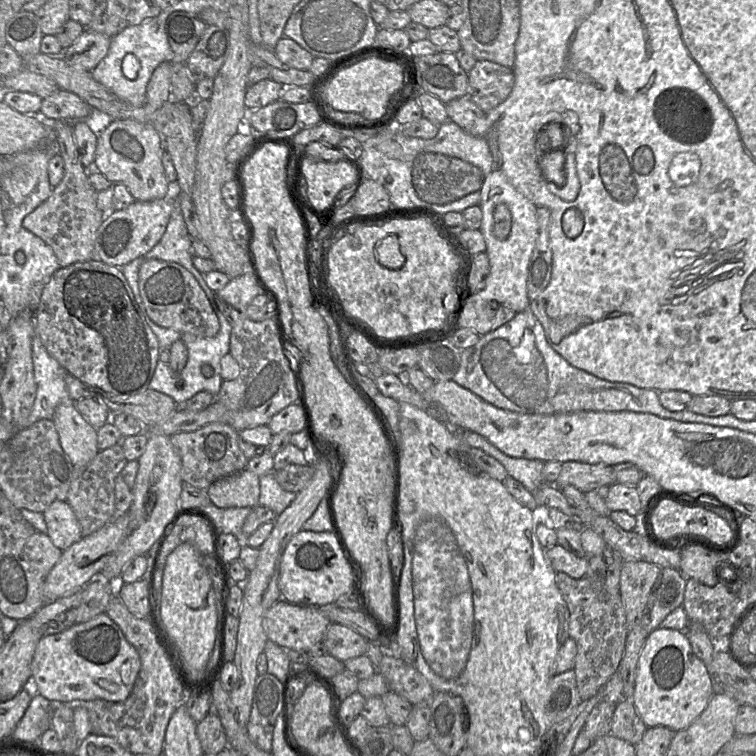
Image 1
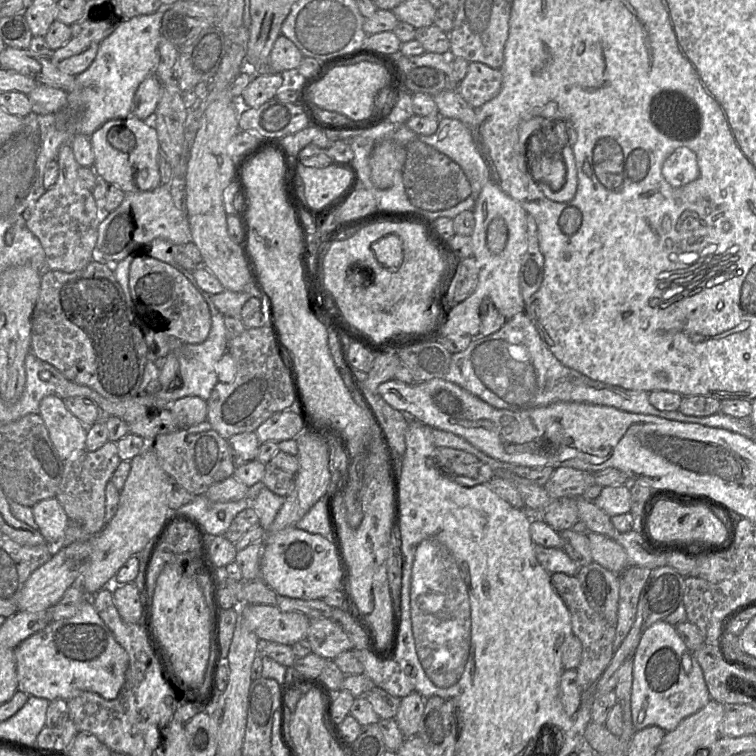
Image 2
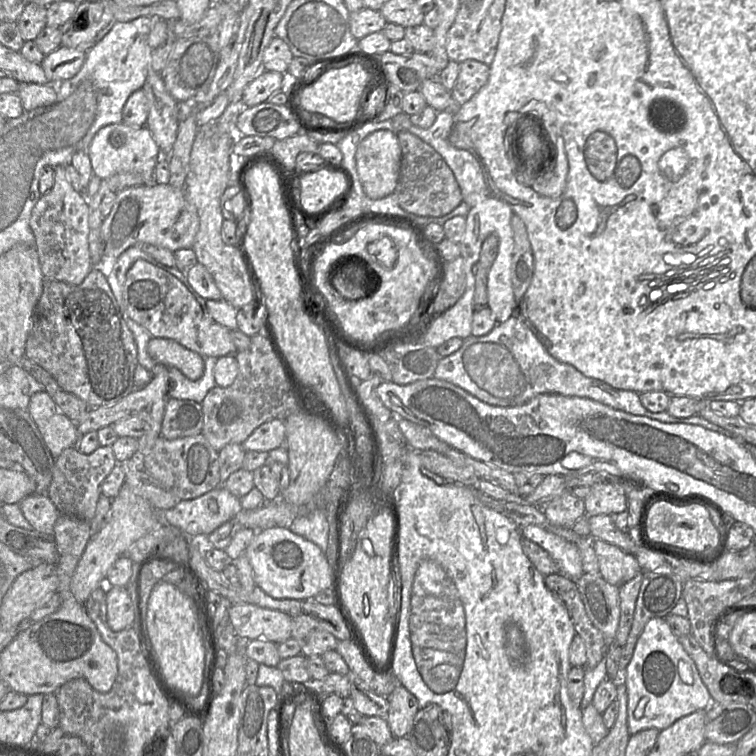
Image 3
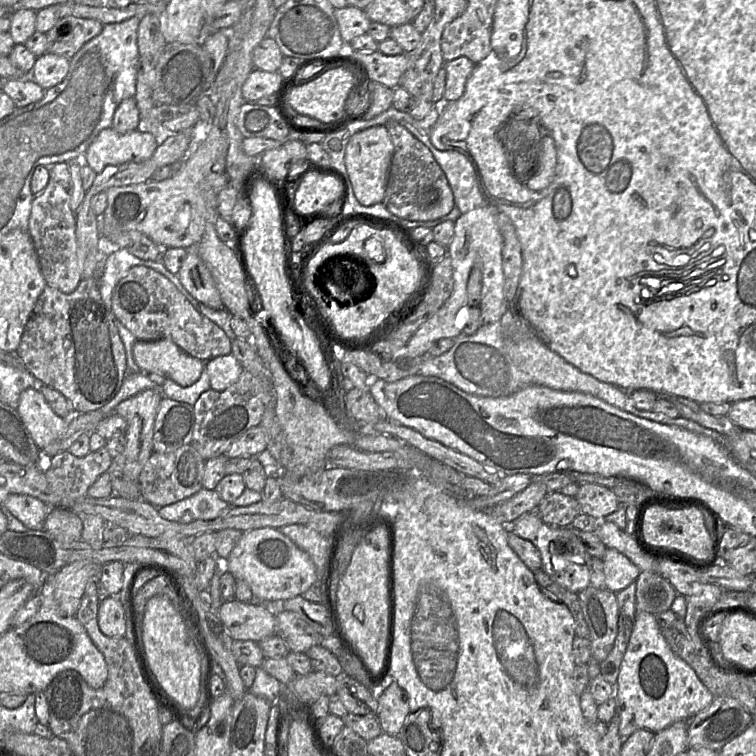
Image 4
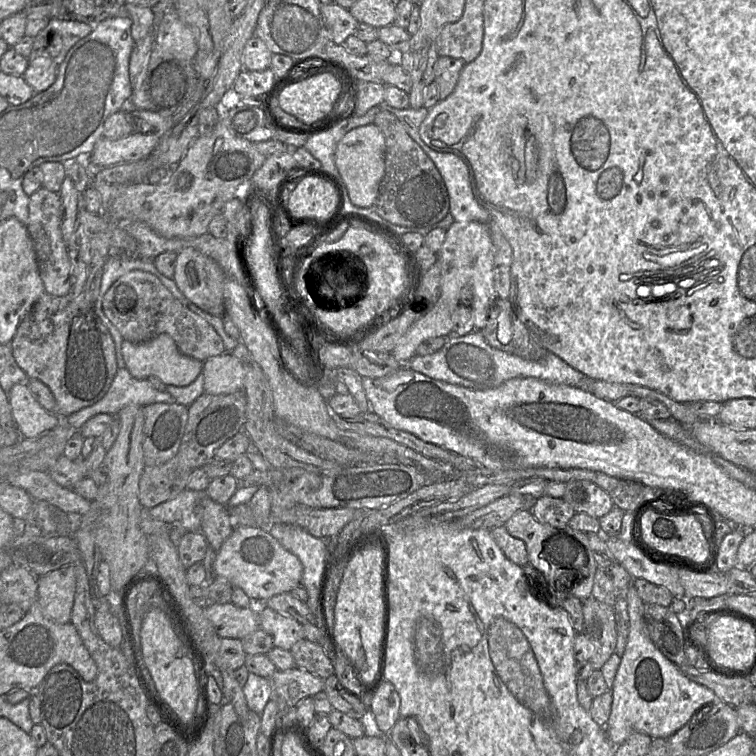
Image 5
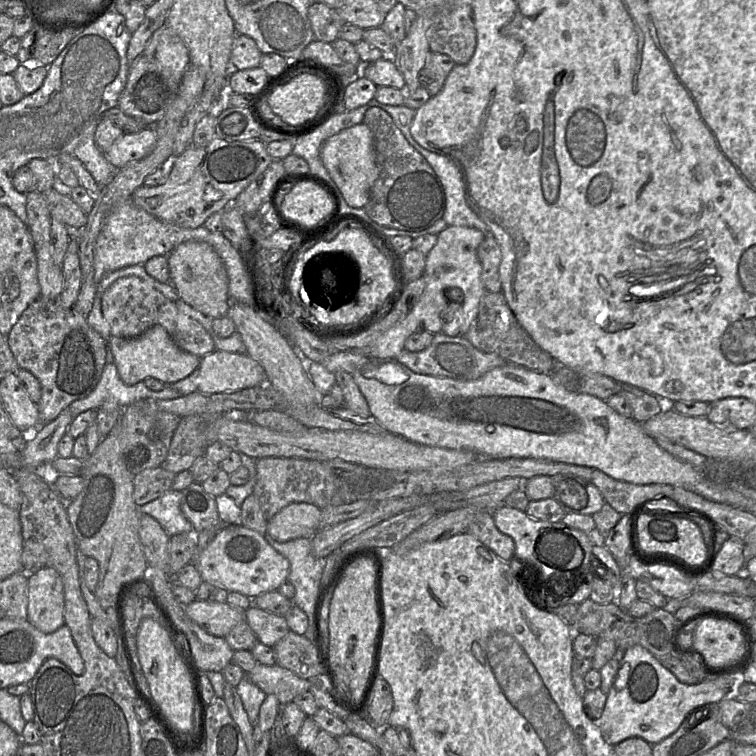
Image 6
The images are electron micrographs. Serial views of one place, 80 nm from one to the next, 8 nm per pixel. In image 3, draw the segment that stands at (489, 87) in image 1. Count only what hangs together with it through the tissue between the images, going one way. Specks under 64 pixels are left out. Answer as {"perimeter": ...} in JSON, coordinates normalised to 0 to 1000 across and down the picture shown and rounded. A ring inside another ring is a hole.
{"perimeter":[[[626,78],[607,83],[607,99],[597,119],[604,138],[620,134],[644,110],[647,93],[646,86]]]}

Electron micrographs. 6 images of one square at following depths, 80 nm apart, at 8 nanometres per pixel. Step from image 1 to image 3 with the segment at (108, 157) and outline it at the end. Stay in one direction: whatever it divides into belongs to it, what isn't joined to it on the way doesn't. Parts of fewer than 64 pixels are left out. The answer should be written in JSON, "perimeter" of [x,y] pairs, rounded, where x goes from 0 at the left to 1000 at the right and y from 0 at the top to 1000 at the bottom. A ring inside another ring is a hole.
{"perimeter":[[[161,161],[140,165],[124,179],[114,201],[123,230],[132,237],[157,229],[181,229],[187,231],[189,243],[206,242],[204,225],[210,212],[210,194],[193,167],[177,168]]]}

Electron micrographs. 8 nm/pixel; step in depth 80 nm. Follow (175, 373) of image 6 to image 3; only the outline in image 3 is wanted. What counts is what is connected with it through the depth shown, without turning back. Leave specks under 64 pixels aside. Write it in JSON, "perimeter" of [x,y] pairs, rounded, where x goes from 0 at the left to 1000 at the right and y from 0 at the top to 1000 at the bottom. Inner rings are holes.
{"perimeter":[[[201,446],[194,464],[206,480],[234,487],[251,503],[261,503],[269,495],[270,474],[229,448]]]}

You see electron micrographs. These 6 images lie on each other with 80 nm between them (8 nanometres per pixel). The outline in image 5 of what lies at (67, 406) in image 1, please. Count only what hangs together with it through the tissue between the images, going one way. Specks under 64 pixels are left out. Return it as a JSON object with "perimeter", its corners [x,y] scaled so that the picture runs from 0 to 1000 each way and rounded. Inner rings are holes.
{"perimeter":[[[20,508],[9,524],[17,554],[32,579],[48,579],[85,560],[50,533],[34,508]]]}

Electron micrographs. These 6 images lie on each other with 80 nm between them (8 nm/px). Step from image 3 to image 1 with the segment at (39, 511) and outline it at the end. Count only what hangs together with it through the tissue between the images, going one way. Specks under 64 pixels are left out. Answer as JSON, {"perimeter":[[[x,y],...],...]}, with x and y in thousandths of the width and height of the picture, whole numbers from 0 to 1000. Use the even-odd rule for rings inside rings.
{"perimeter":[[[71,663],[56,680],[62,696],[61,706],[81,729],[110,712],[104,690],[89,664]]]}

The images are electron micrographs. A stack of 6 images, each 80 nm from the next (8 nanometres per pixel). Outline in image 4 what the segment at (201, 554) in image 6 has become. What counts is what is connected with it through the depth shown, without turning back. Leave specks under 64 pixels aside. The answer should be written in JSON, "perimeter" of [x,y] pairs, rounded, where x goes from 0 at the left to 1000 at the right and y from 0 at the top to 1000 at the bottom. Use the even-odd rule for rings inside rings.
{"perimeter":[[[366,698],[325,702],[295,741],[296,753],[327,770],[336,795],[376,795],[399,787],[418,769],[418,753],[409,734]]]}

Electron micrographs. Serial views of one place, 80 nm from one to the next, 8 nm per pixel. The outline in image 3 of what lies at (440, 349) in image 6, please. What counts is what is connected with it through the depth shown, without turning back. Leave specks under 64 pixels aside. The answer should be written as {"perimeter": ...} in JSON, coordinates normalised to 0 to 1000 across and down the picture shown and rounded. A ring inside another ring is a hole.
{"perimeter":[[[687,398],[681,414],[668,426],[657,427],[646,442],[635,446],[623,443],[612,448],[608,462],[582,475],[574,499],[595,505],[652,537],[688,537],[714,521],[762,524],[878,560],[899,560],[903,553],[906,561],[914,560],[960,577],[972,577],[963,569],[925,549],[894,552],[882,544],[861,545],[849,536],[845,520],[812,513],[798,504],[775,499],[761,485],[738,478],[726,468],[706,440],[697,433],[687,418],[685,407]]]}

